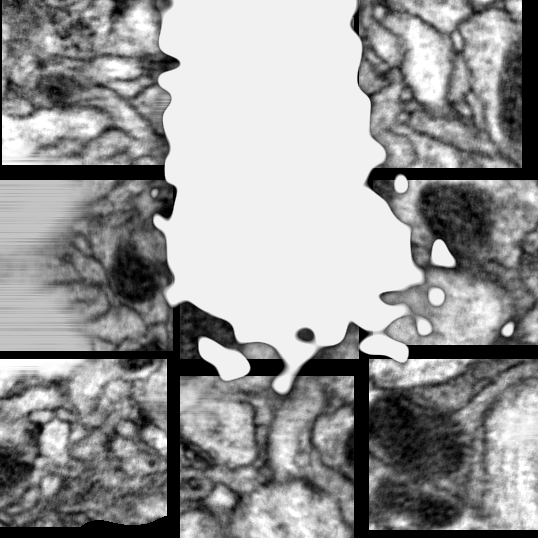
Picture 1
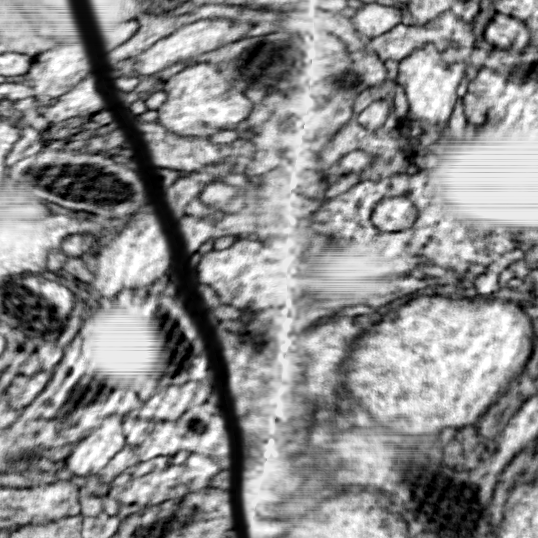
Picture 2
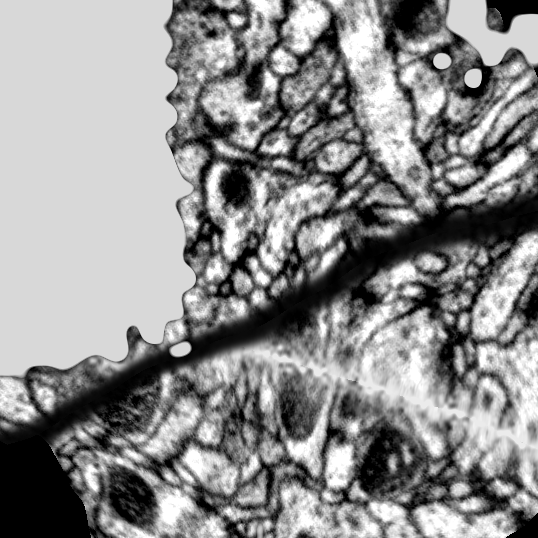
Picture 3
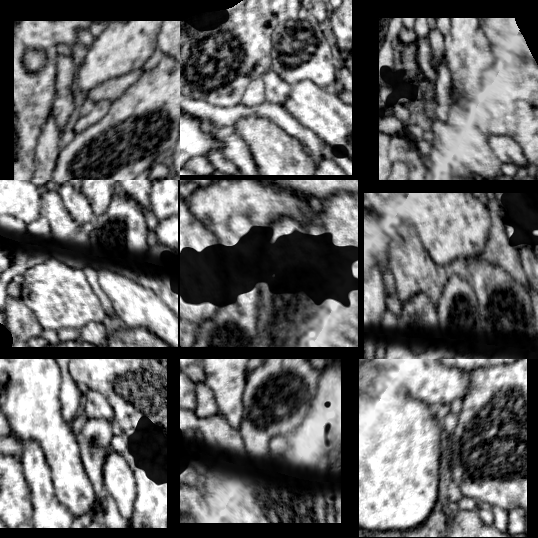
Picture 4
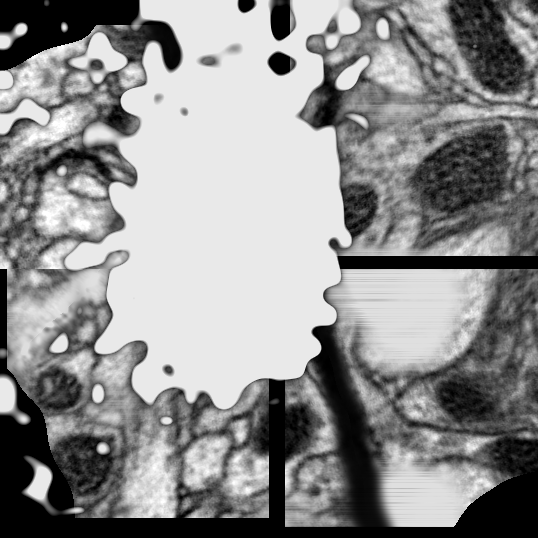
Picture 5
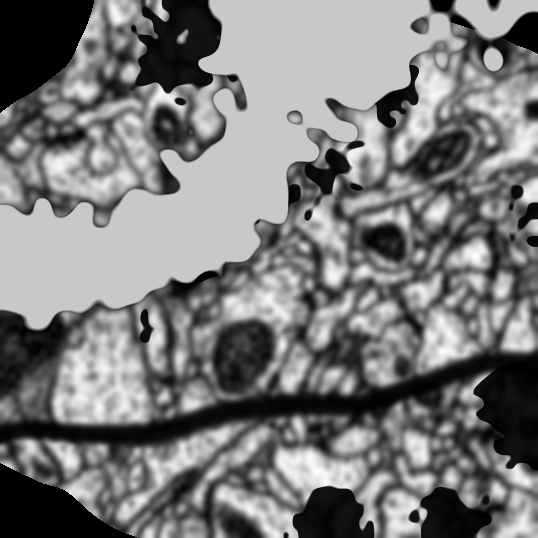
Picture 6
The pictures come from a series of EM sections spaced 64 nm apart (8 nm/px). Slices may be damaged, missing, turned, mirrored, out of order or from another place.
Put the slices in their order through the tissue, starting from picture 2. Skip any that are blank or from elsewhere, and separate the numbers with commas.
2, 6, 1, 4, 5, 3

